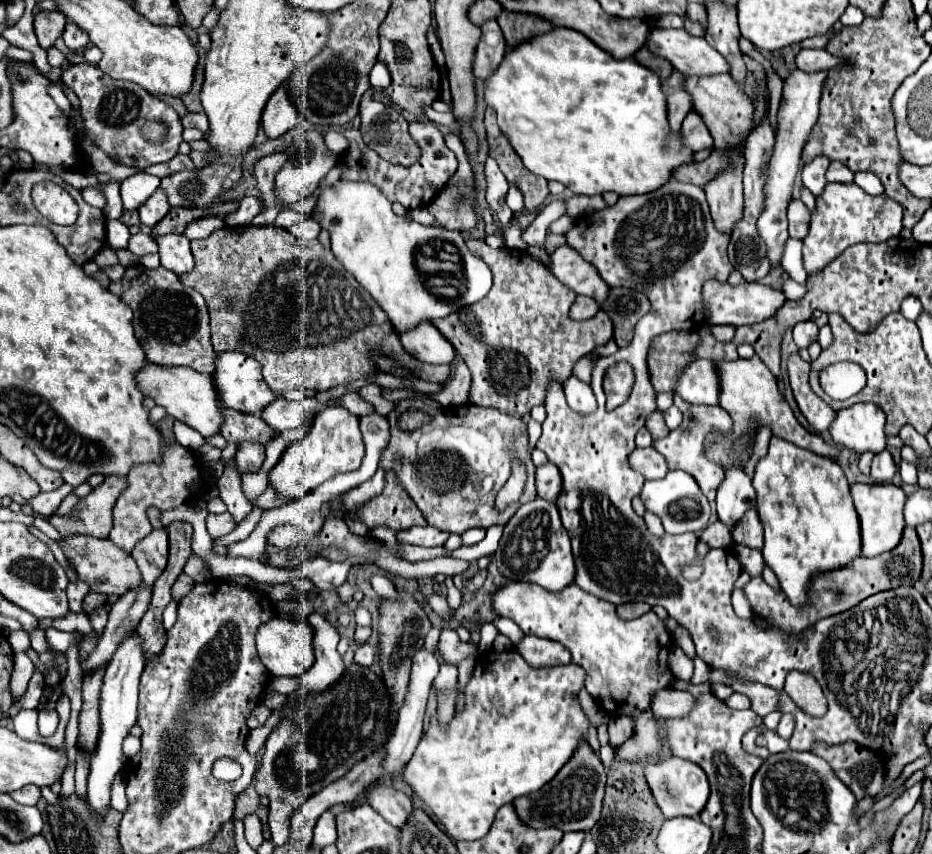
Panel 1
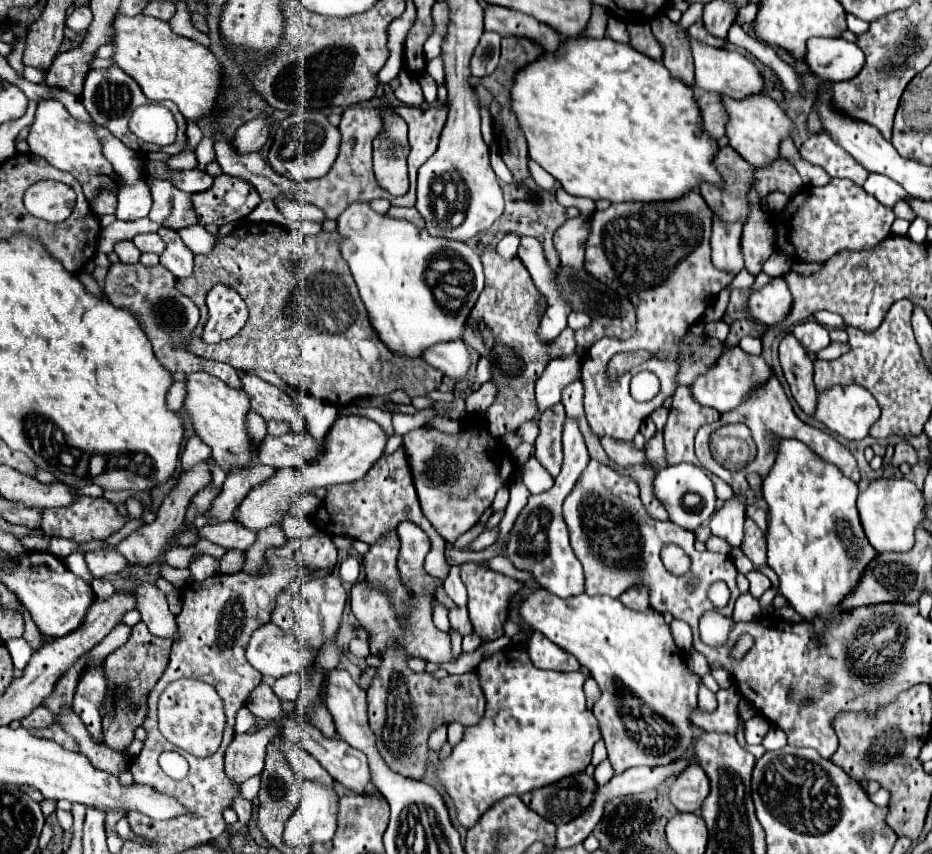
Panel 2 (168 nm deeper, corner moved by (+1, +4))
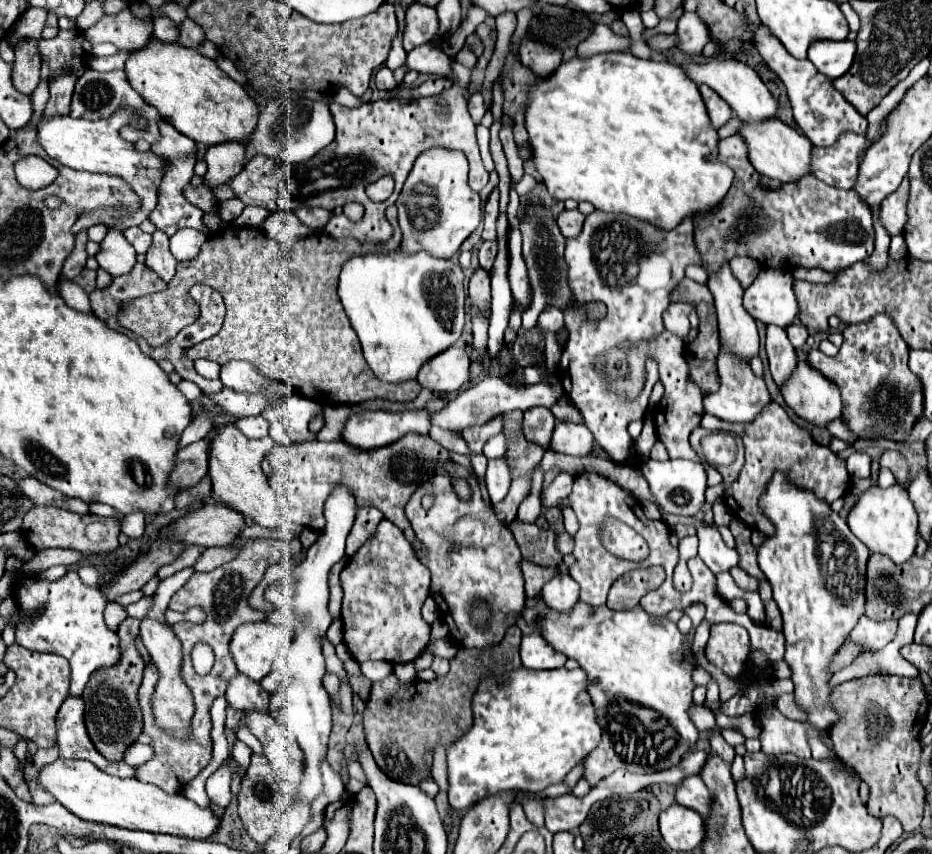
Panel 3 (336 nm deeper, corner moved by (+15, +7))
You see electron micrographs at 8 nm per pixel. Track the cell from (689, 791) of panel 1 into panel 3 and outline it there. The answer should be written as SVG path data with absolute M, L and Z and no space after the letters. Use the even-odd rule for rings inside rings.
M688 776L680 782L678 790L676 790L676 802L680 806L692 808L698 814L708 814L708 806L712 804L710 792L706 788L706 784L702 782L700 776Z

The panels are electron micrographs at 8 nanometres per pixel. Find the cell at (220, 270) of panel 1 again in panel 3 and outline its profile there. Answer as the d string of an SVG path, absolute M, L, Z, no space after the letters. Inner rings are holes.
M395 205L386 208L386 218L390 222L394 232L388 242L382 244L360 243L356 238L334 238L334 236L308 236L297 241L292 246L280 244L272 238L266 238L266 234L260 228L252 226L232 226L232 232L218 232L212 234L200 248L200 254L194 260L178 262L176 276L168 282L168 288L156 294L148 294L136 302L130 302L124 312L118 314L118 322L132 330L134 334L142 336L152 348L158 348L160 344L168 344L184 326L197 320L200 310L198 304L190 296L190 288L194 284L208 284L216 288L220 294L224 294L224 300L228 304L226 312L226 326L222 332L212 336L210 340L204 340L188 350L186 356L190 360L208 358L218 364L226 364L230 360L248 360L252 362L260 372L264 372L270 378L276 378L280 382L286 382L288 386L296 388L298 394L312 398L320 402L322 406L330 404L360 404L372 398L384 398L390 402L412 402L422 386L418 380L406 380L400 384L386 384L374 376L370 366L364 360L362 346L358 342L356 332L352 330L348 316L344 314L342 302L336 294L336 282L340 274L340 266L352 256L352 254L366 254L376 252L378 246L386 246L387 251L394 250L402 242L402 230L398 224L398 211Z

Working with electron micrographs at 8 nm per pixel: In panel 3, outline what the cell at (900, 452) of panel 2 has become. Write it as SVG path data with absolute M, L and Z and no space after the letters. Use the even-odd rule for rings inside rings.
M886 450L882 454L882 458L880 458L880 466L882 468L890 468L892 474L896 476L898 484L908 478L908 464L906 464L904 456L900 452L896 452L896 450Z

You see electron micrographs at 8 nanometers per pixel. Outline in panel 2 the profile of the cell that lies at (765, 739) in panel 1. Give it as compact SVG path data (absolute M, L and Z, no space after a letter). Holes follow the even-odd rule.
M756 713L752 719L744 721L744 737L746 737L746 743L748 745L760 745L764 735L768 733L770 729L770 723L760 715Z

